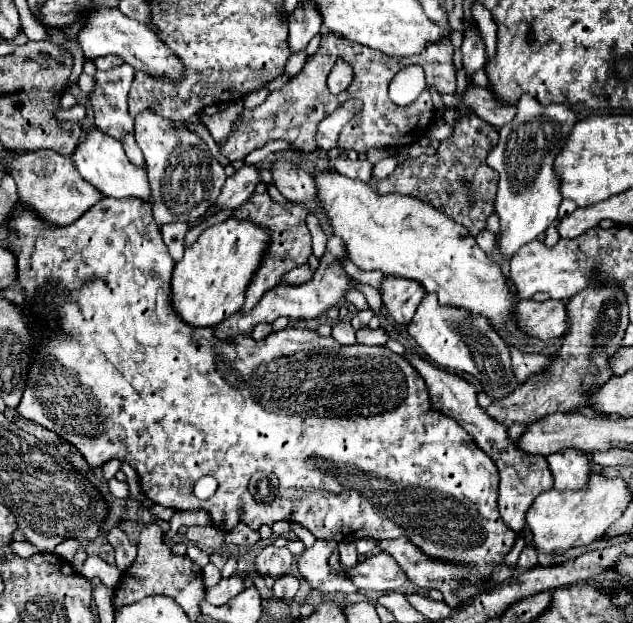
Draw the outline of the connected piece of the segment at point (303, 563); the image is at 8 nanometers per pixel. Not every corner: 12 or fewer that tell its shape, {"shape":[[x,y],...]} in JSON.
{"shape":[[318,540],[298,556],[302,578],[324,594],[358,592],[328,560],[336,542]]}

